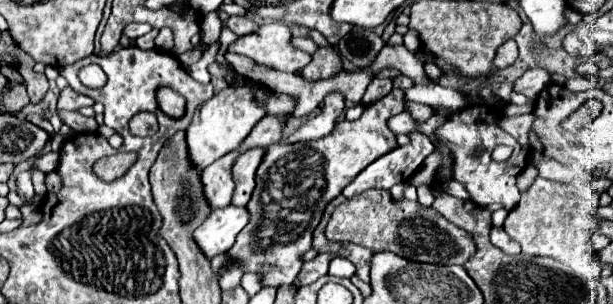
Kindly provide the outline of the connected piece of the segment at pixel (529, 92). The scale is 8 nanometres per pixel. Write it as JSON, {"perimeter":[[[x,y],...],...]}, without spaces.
{"perimeter":[[[533,68],[527,70],[519,80],[515,80],[513,92],[521,92],[529,98],[537,98],[547,84],[549,84],[549,72],[543,68]]]}

